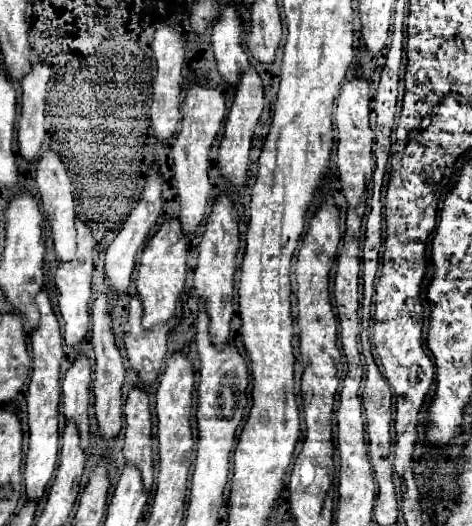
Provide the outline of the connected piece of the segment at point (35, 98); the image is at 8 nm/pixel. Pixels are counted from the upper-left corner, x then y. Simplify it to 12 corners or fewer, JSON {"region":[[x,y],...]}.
{"region":[[50,66],[20,82],[20,156],[36,162],[44,144],[44,88]]}

